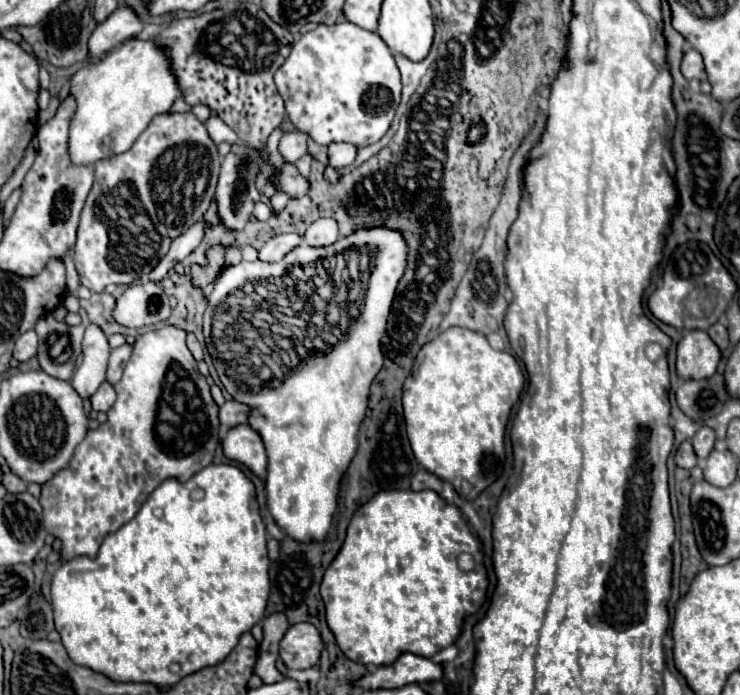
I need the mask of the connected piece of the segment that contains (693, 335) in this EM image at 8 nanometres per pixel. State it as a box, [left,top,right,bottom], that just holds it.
[677,330,721,378]

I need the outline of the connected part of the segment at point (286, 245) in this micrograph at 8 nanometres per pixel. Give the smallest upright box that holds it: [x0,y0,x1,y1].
[259,234,303,264]

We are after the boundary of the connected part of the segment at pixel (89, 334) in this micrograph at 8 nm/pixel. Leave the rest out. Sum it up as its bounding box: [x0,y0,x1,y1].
[71,324,109,398]

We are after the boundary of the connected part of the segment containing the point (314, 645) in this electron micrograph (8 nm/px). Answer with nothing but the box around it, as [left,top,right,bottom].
[279,622,323,670]

